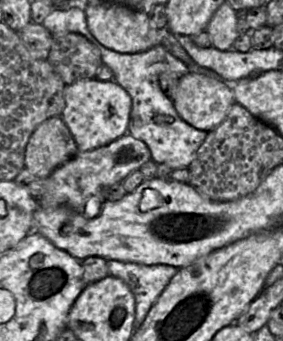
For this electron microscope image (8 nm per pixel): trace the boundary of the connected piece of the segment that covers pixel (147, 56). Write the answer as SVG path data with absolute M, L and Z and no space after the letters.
M93 42L93 44L100 51L103 65L113 72L114 81L131 97L128 134L147 145L151 152L151 159L155 163L165 163L173 170L188 168L208 132L196 129L185 122L177 113L173 101L159 86L161 73L174 72L181 78L189 72L187 66L162 45L139 53L118 53L100 43Z

